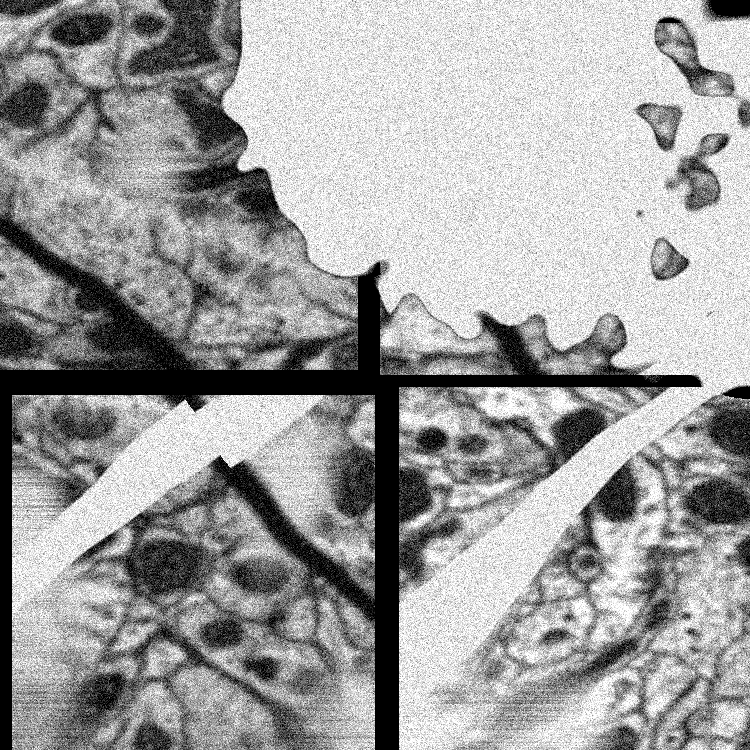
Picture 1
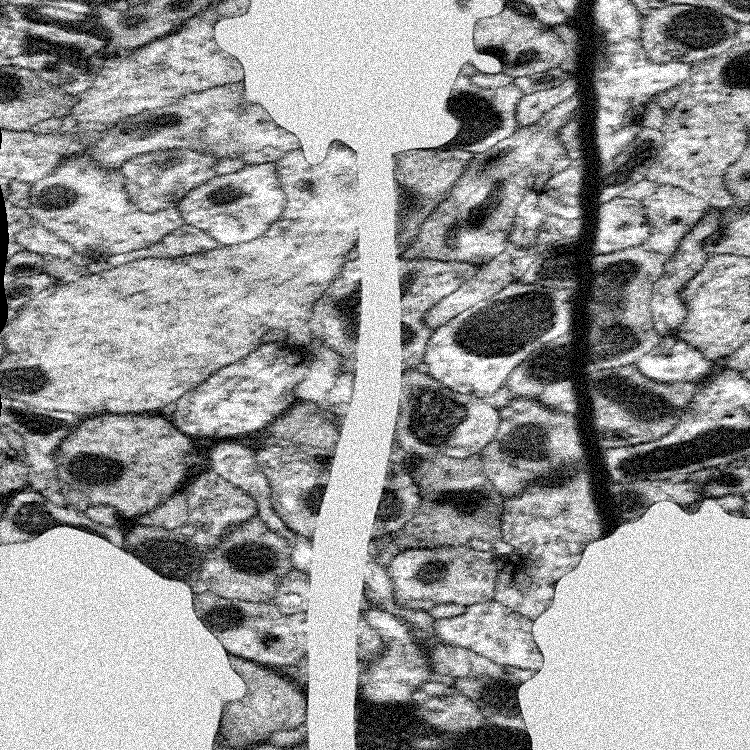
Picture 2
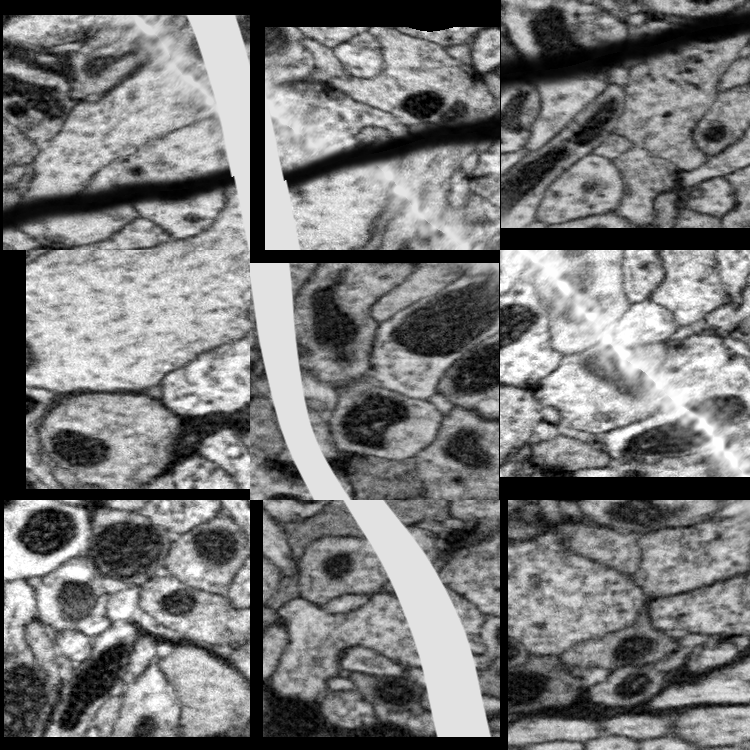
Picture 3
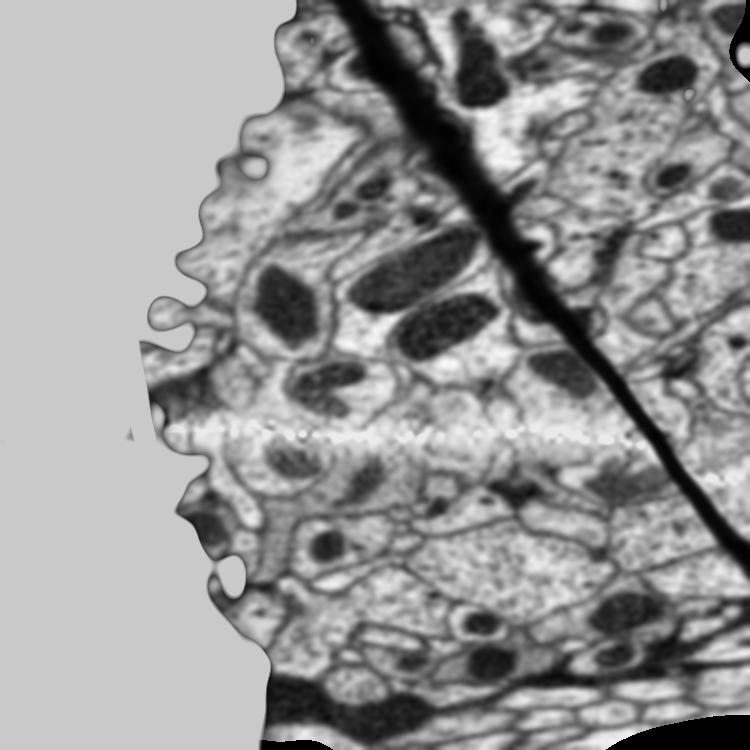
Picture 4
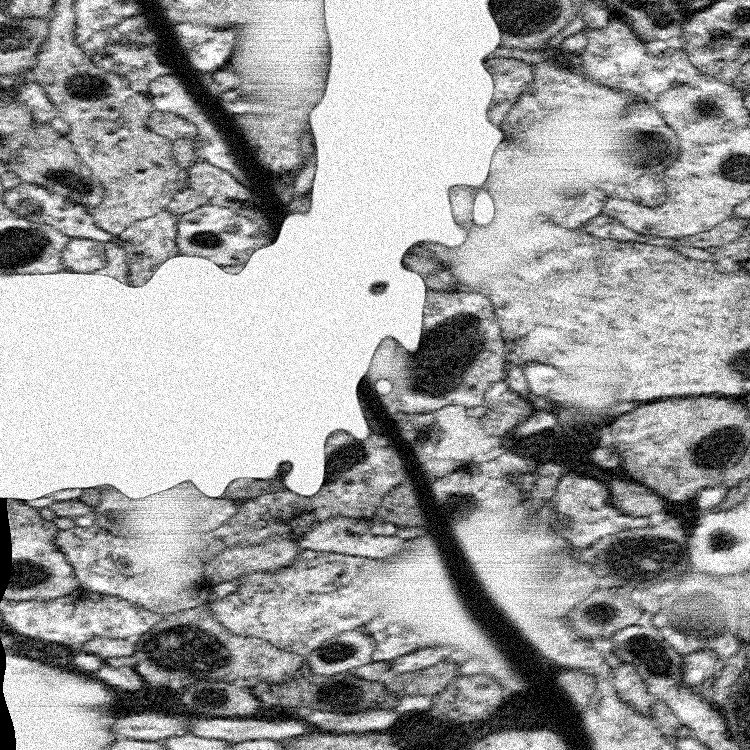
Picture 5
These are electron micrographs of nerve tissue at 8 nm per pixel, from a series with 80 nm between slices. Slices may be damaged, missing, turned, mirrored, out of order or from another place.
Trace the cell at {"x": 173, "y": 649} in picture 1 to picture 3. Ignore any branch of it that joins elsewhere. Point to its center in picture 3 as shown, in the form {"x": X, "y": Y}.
{"x": 145, "y": 649}

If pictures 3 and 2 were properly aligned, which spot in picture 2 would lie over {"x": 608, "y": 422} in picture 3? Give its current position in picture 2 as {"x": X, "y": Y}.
{"x": 612, "y": 438}

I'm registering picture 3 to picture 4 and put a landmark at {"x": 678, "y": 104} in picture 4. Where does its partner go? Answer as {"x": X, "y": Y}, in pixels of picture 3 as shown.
{"x": 721, "y": 53}

